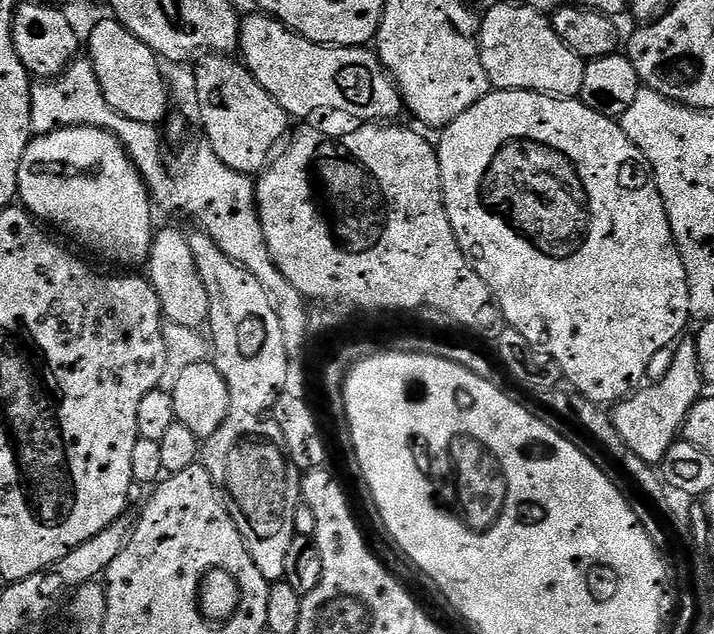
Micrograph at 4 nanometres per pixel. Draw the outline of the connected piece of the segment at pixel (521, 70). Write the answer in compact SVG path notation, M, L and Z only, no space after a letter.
M523 2L496 4L478 24L482 66L493 89L506 92L541 92L544 96L576 98L582 90L586 60L552 28L552 21Z

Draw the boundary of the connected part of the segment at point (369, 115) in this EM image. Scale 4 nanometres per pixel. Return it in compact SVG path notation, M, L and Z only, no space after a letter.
M245 15L241 19L238 52L244 67L268 91L270 98L274 98L274 102L288 112L289 117L312 116L323 108L329 108L332 112L345 112L353 116L356 122L392 122L402 112L400 89L371 47L334 48L327 44L316 44L297 32L291 32L272 16L255 15Z

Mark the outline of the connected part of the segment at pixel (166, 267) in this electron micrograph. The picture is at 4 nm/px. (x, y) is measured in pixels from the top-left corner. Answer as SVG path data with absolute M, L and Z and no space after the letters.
M164 228L155 233L152 238L152 249L148 251L148 259L146 261L147 279L152 281L154 290L160 299L160 311L163 319L169 325L177 324L183 328L193 330L199 329L199 324L205 323L208 315L208 295L204 289L202 278L198 278L198 270L194 266L194 258L190 254L190 246L188 245L188 236L180 233L176 228Z

